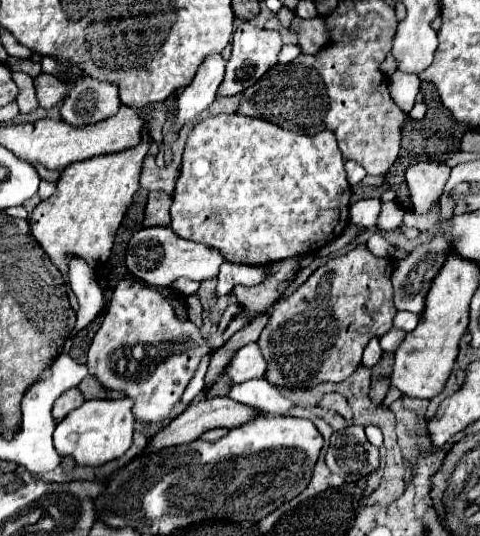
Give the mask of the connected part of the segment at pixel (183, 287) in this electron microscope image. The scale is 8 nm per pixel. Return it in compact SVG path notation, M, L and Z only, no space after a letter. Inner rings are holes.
M179 278L179 280L175 280L173 288L175 288L177 292L185 294L185 296L191 296L191 294L195 294L195 292L197 292L199 284L197 284L197 282L193 282L193 280L187 280L187 278Z

